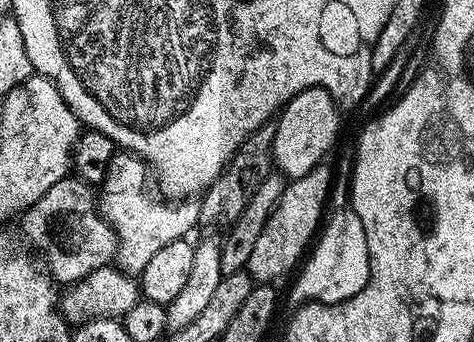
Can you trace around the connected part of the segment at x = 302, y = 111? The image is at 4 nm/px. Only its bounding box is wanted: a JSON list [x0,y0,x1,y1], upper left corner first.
[269,86,341,180]

